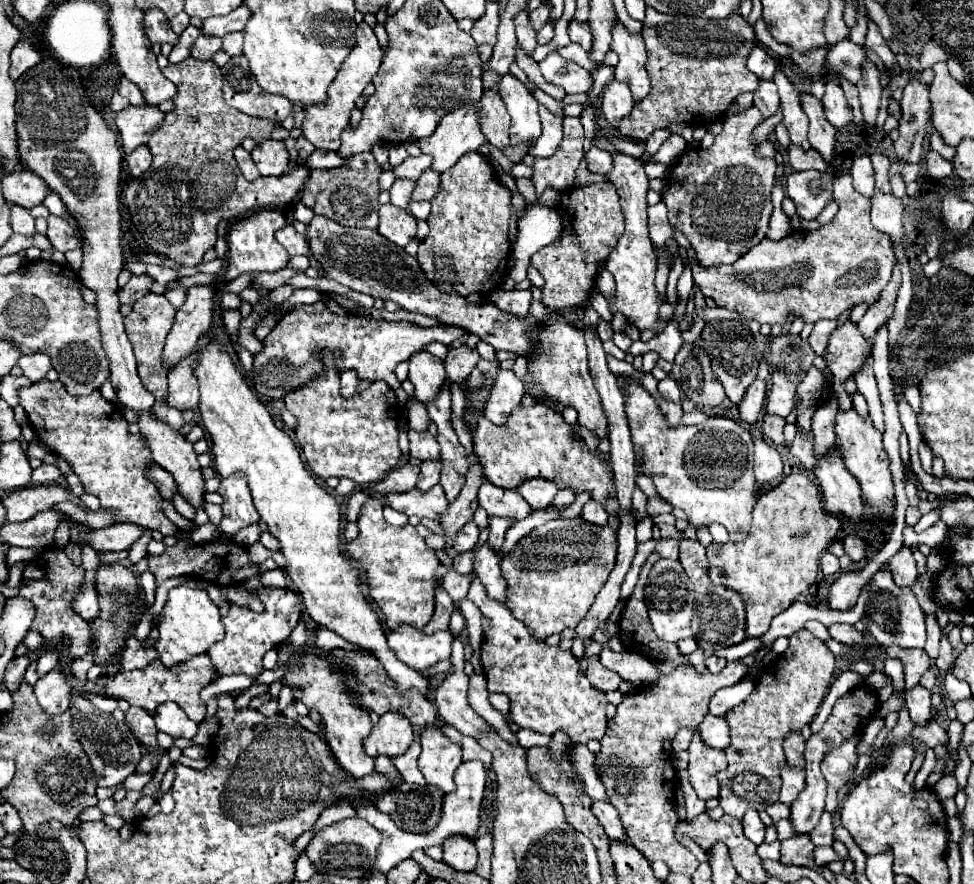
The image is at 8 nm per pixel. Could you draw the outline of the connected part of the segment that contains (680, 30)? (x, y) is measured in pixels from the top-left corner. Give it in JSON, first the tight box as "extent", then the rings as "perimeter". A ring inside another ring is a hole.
{"extent":[616,7,760,141],"perimeter":[[[648,7],[642,37],[648,51],[646,67],[652,89],[646,99],[634,105],[630,117],[616,125],[622,135],[634,141],[646,141],[652,131],[664,129],[670,123],[708,127],[724,115],[740,93],[756,91],[760,79],[748,71],[746,59],[758,41],[754,27],[736,11],[724,19],[700,19],[664,15]]]}

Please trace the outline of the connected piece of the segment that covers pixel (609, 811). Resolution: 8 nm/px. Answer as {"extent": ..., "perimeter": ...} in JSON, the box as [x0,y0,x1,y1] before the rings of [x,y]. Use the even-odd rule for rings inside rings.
{"extent":[592,801,626,841],"perimeter":[[[592,801],[592,813],[598,817],[598,821],[602,823],[606,835],[612,841],[624,841],[626,839],[626,831],[618,819],[618,811],[612,803],[600,803],[600,801]]]}

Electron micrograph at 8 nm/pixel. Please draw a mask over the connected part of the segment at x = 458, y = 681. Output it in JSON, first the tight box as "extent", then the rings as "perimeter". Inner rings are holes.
{"extent":[434,639,490,739],"perimeter":[[[454,639],[452,645],[452,673],[438,685],[434,691],[438,715],[448,725],[456,727],[462,735],[470,735],[478,739],[480,735],[490,733],[490,725],[468,705],[468,677],[464,673],[464,643],[462,639]]]}

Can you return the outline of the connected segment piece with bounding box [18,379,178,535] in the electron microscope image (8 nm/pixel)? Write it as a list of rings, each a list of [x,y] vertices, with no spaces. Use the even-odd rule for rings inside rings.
[[[42,379],[22,387],[18,397],[36,437],[46,443],[52,453],[72,463],[86,493],[96,495],[102,509],[120,511],[118,523],[136,523],[160,531],[162,535],[178,533],[178,527],[162,509],[162,497],[156,485],[148,479],[148,461],[152,461],[148,445],[142,435],[132,435],[128,431],[128,421],[122,417],[120,407],[106,401],[100,389],[86,397],[74,397],[64,391],[60,381]]]

